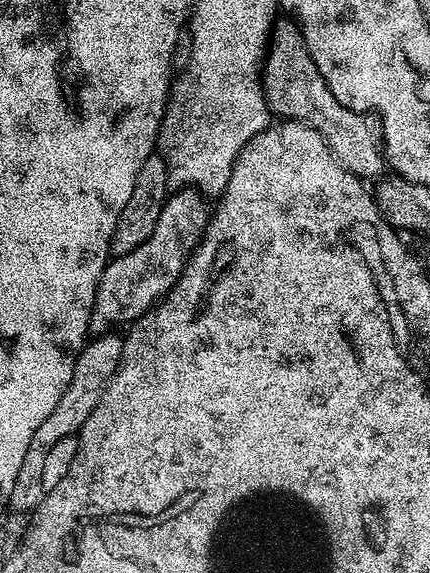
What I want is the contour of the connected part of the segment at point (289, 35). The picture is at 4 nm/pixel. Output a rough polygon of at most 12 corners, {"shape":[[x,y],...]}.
{"shape":[[294,22],[261,68],[272,116],[317,129],[346,171],[384,174],[382,138],[333,97]]}

